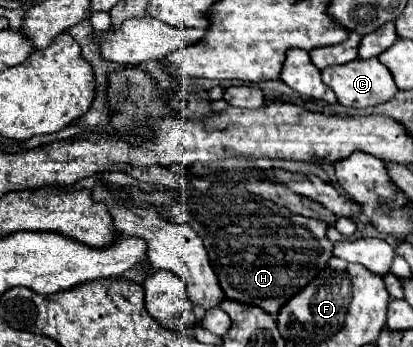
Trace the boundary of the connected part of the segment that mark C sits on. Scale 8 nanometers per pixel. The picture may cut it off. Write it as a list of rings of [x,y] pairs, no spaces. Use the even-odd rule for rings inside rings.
[[[355,58],[343,66],[323,68],[321,76],[323,76],[323,82],[337,94],[337,102],[343,106],[351,106],[351,108],[383,104],[397,94],[395,80],[391,80],[391,72],[387,72],[387,68],[383,68],[383,64],[379,64],[377,58],[369,58],[369,60]]]

